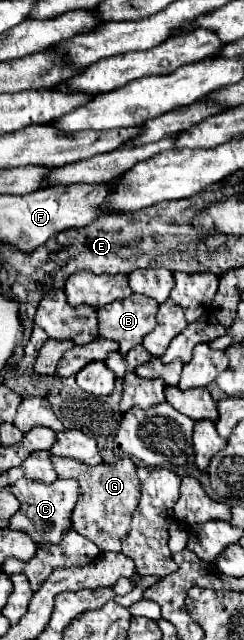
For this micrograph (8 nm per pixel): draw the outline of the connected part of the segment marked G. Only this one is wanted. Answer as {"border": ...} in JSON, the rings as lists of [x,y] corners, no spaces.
{"border":[[[52,454],[54,470],[60,478],[76,478],[80,482],[80,496],[72,512],[72,530],[92,540],[102,552],[120,552],[120,540],[130,532],[130,516],[138,506],[140,480],[136,466],[130,458],[122,458],[116,464],[88,466],[74,458],[62,458]]]}

